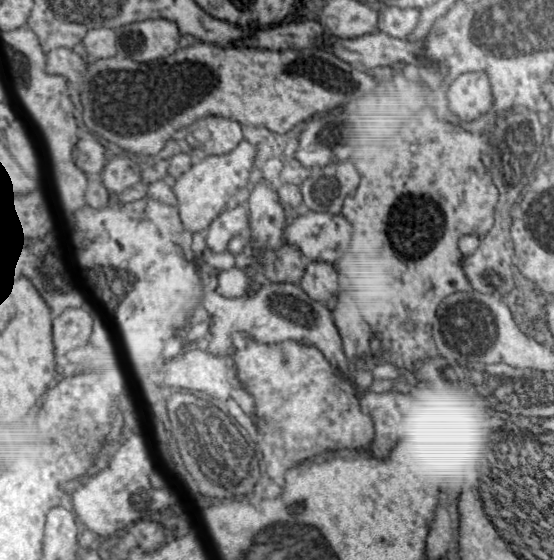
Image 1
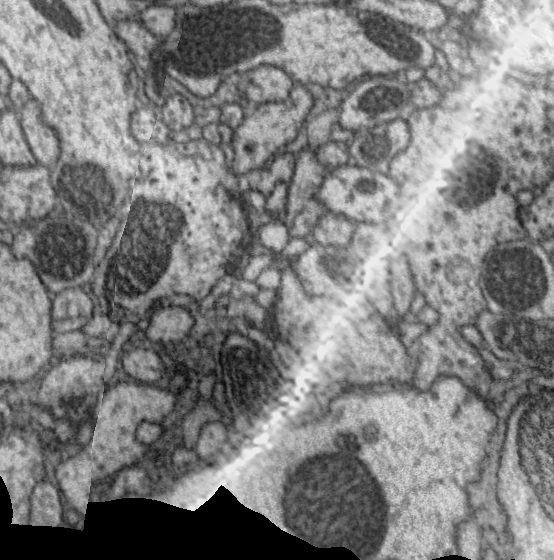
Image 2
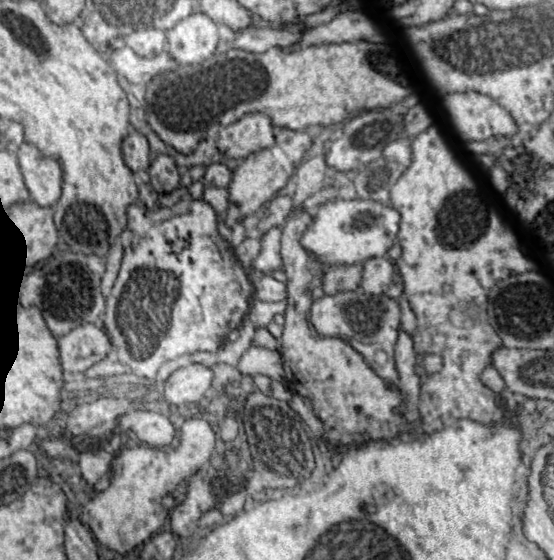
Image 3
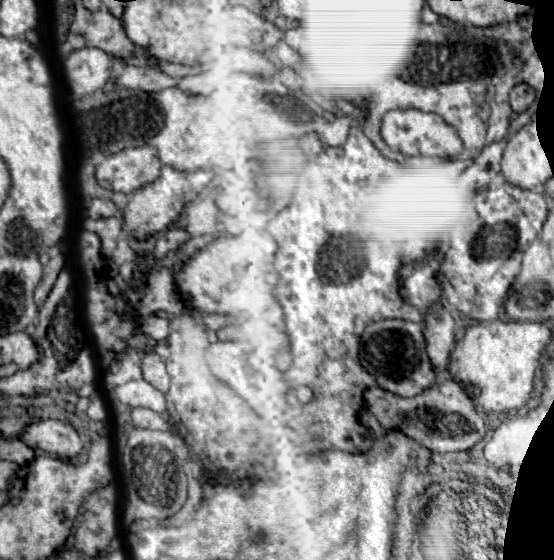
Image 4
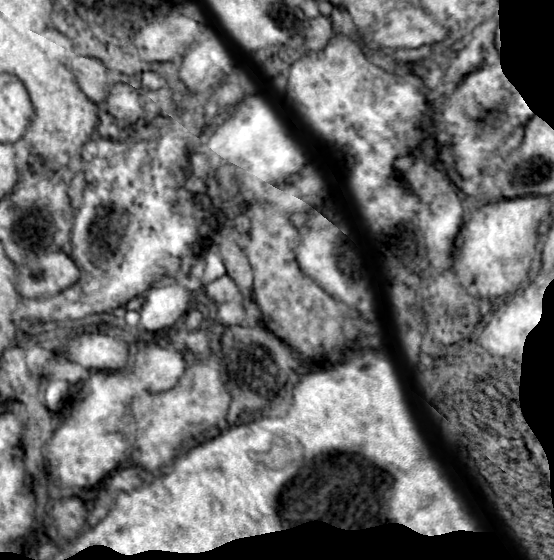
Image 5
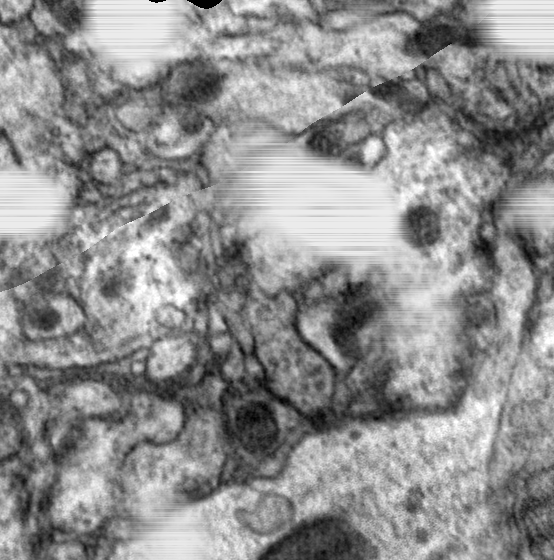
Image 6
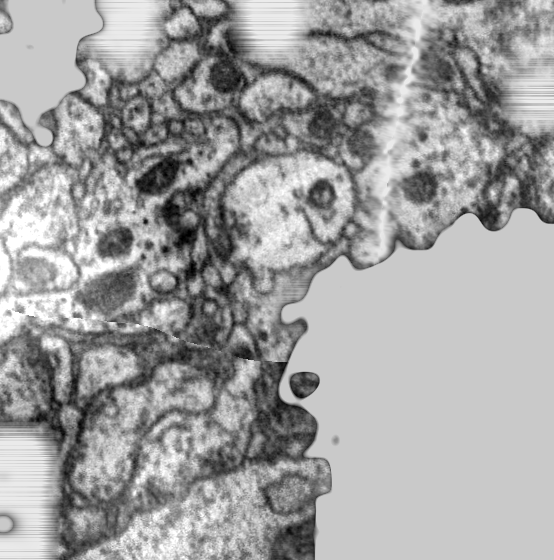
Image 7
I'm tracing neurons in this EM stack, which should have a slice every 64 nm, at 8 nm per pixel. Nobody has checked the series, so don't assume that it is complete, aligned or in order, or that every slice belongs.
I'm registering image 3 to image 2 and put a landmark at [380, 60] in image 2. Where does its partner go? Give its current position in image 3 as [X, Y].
[378, 89]

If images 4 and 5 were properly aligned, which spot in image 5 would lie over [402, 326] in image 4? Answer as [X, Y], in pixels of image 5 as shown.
[406, 218]

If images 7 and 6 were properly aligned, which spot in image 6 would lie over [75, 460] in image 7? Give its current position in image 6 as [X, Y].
[50, 497]

